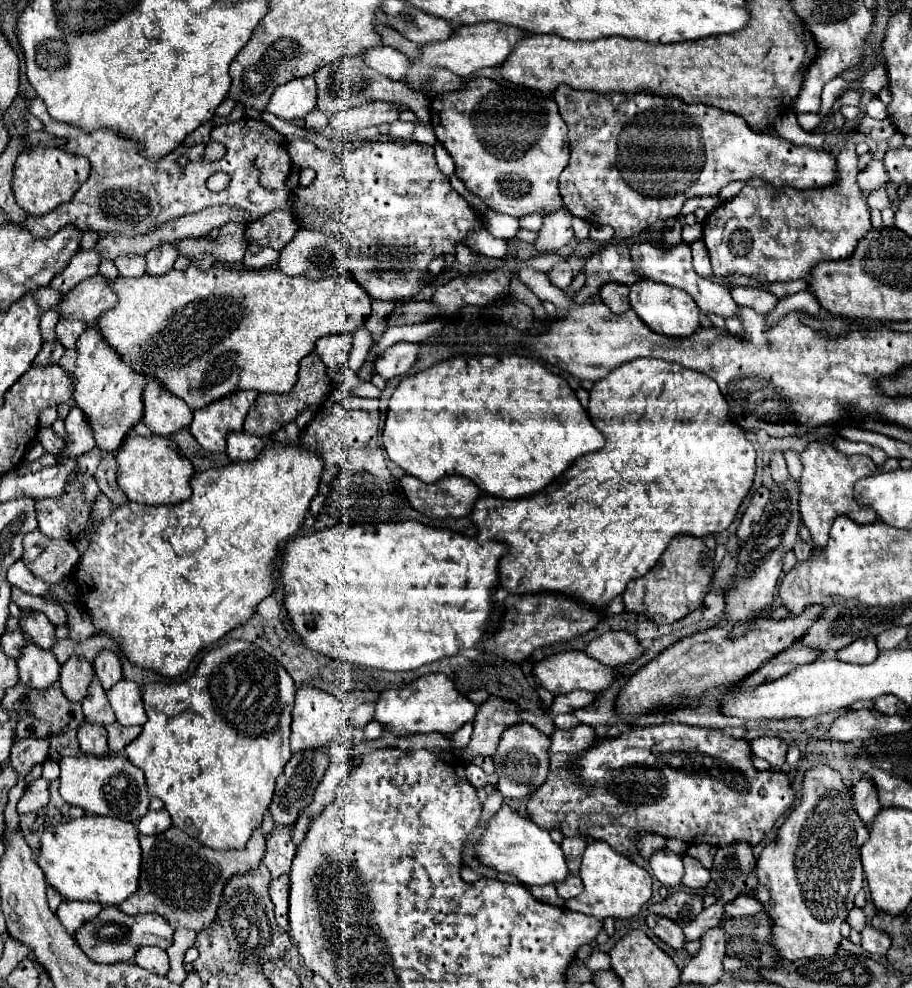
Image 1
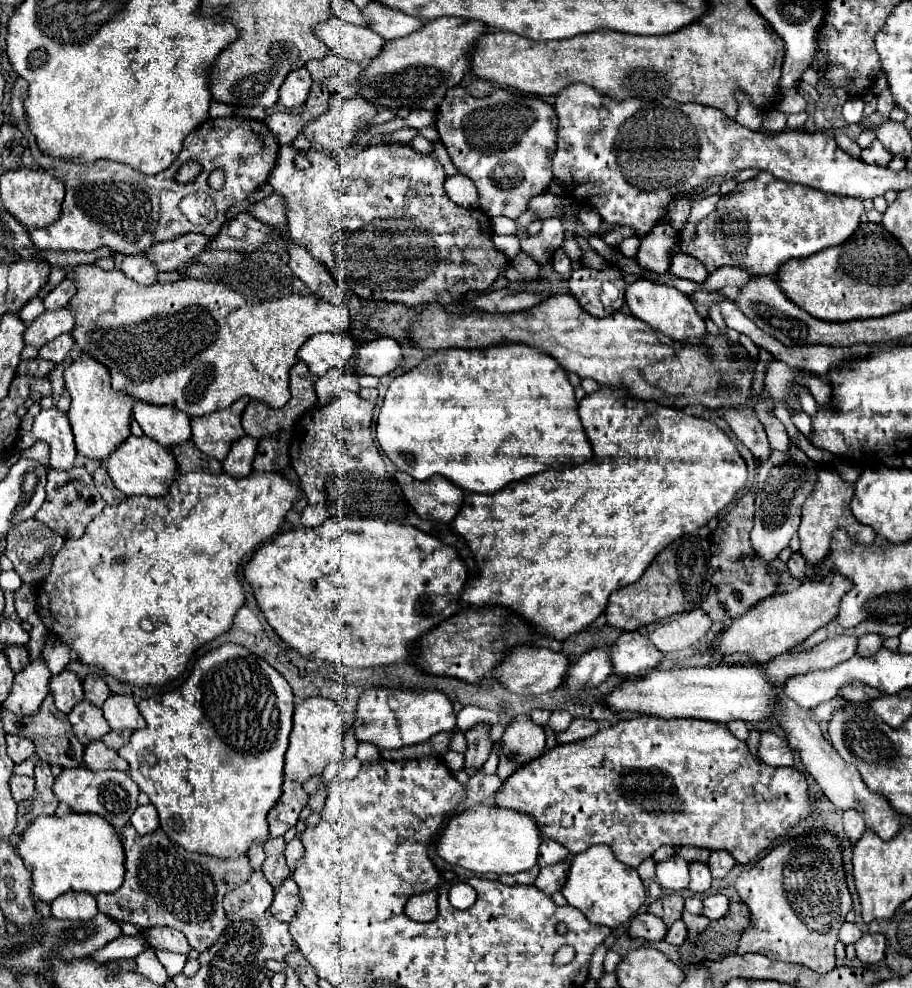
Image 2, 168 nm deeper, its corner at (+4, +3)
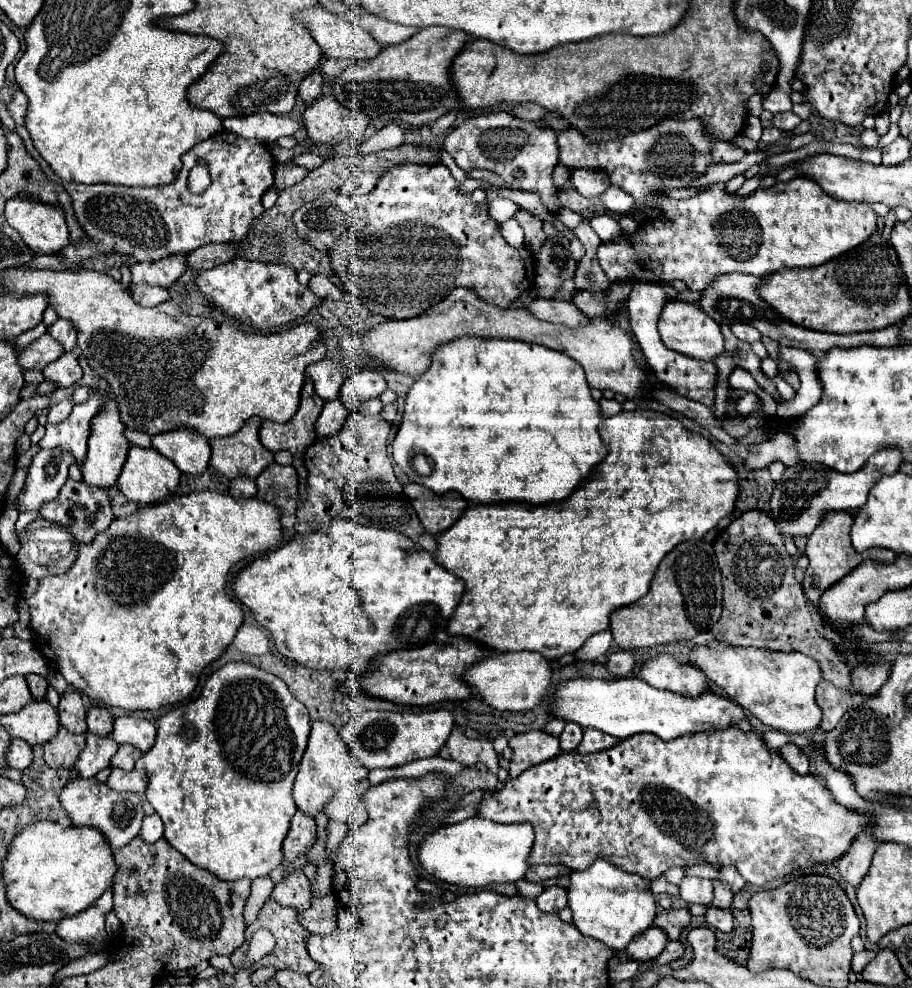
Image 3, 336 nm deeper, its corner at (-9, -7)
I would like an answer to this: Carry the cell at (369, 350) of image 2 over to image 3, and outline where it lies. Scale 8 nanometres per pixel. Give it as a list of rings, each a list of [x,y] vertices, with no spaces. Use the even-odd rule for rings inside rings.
[[[367,366],[343,382],[341,400],[347,404],[349,412],[355,412],[361,402],[369,398],[379,398],[385,388],[387,388],[387,382],[383,380],[381,372]]]

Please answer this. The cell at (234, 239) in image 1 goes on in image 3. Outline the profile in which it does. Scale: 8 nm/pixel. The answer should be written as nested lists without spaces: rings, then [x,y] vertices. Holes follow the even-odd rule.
[[[175,254],[171,258],[159,260],[159,262],[139,262],[139,264],[131,264],[131,274],[133,274],[133,284],[155,284],[155,286],[163,286],[169,288],[185,270],[185,256],[183,254]]]

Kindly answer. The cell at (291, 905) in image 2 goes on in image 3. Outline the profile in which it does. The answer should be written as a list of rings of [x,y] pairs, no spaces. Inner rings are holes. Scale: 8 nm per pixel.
[[[329,894],[323,898],[313,898],[311,906],[297,914],[297,920],[305,930],[309,930],[313,934],[327,934],[337,928],[339,906],[341,904],[335,898],[335,894]]]

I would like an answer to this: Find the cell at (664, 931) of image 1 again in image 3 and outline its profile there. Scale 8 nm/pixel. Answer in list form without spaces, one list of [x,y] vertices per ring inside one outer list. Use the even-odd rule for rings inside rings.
[[[651,926],[645,932],[641,932],[641,936],[635,936],[629,942],[627,954],[631,960],[651,962],[651,960],[655,960],[657,954],[663,952],[667,942],[669,942],[669,938],[665,936],[665,932],[661,932],[661,928],[657,928],[657,926]]]

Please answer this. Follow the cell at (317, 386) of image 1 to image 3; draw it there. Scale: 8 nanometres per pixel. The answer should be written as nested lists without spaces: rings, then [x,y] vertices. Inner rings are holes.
[[[307,378],[307,380],[305,380],[305,384],[303,384],[303,388],[301,388],[301,404],[299,404],[297,414],[295,414],[289,422],[285,422],[285,424],[277,424],[277,422],[265,420],[265,422],[261,424],[261,430],[259,430],[259,440],[261,440],[261,444],[263,444],[267,450],[271,450],[271,452],[289,450],[289,452],[293,454],[293,466],[299,476],[299,498],[301,501],[303,501],[306,497],[307,478],[307,470],[302,456],[303,452],[305,452],[305,448],[317,440],[315,422],[317,422],[317,418],[319,418],[319,414],[321,414],[321,410],[323,410],[323,404],[325,404],[325,402],[317,396],[317,392],[315,392],[315,388],[313,388],[313,382]]]

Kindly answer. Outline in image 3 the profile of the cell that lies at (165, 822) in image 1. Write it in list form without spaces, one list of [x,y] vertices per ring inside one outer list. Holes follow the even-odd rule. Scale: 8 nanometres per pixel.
[[[153,814],[153,816],[145,816],[143,828],[141,828],[139,836],[141,836],[147,844],[153,844],[153,842],[157,842],[159,838],[163,838],[163,832],[165,832],[163,820],[161,820],[157,814]]]

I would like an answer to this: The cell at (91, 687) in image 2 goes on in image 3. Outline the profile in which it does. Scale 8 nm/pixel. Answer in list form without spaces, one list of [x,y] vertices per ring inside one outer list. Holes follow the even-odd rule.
[[[91,706],[89,712],[87,712],[87,726],[89,726],[89,732],[95,732],[99,736],[111,734],[111,730],[113,730],[113,716],[109,714],[107,708]]]

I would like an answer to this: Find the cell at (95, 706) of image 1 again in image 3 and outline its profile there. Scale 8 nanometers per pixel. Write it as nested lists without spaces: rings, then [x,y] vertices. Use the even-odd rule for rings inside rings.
[[[87,732],[87,746],[81,752],[77,764],[73,770],[79,772],[81,778],[93,778],[99,770],[109,768],[111,756],[117,752],[119,744],[113,740],[113,736],[93,736],[93,732]]]

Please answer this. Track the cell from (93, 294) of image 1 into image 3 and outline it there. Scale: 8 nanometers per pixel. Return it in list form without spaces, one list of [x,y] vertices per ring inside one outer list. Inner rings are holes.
[[[47,332],[31,342],[27,348],[23,348],[19,352],[19,364],[23,368],[35,368],[35,370],[43,370],[49,362],[55,362],[59,356],[63,354],[61,344],[57,344],[57,340],[53,340]]]

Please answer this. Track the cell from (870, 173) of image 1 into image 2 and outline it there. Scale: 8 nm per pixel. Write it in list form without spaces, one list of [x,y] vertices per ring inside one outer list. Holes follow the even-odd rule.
[[[874,140],[870,148],[862,150],[860,160],[868,162],[868,164],[876,164],[876,166],[888,166],[890,160],[892,160],[892,154],[882,146],[880,140]]]

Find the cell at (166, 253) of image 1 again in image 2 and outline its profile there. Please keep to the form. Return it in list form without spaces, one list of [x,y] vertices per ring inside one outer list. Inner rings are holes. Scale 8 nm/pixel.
[[[144,254],[124,256],[124,260],[122,260],[122,272],[128,278],[132,278],[132,280],[144,284],[144,286],[154,284],[156,282],[156,276],[158,276],[156,268],[148,262],[148,258]]]

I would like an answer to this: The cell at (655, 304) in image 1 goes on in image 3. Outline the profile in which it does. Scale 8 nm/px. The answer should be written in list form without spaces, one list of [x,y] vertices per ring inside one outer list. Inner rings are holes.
[[[681,300],[667,302],[659,316],[659,334],[667,348],[695,360],[715,360],[725,352],[719,324],[711,316],[705,316],[697,304],[685,304]]]

